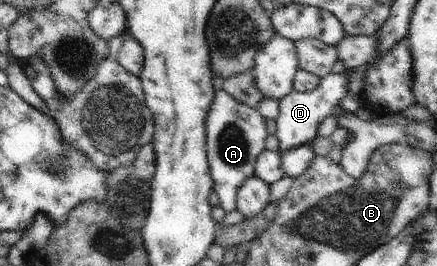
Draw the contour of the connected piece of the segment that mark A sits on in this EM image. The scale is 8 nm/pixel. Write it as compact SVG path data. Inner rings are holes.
M225 89L216 95L206 118L207 152L210 175L223 207L228 213L236 209L236 198L241 185L254 175L257 157L265 150L266 118L254 108L239 102Z

